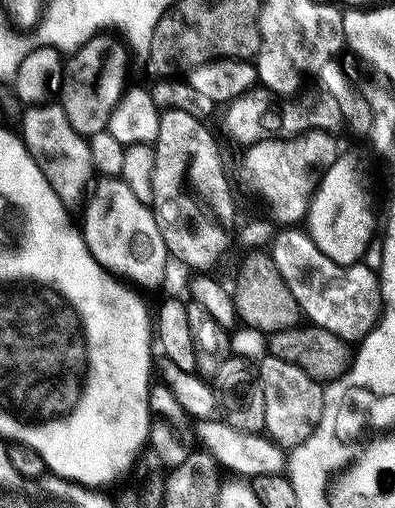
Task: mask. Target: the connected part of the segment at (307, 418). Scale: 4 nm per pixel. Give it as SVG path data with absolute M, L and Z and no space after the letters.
M268 354L262 356L261 364L259 360L256 369L257 381L263 386L265 432L282 448L292 450L306 441L319 426L323 418L325 389L322 381L311 378L311 374L303 374L299 366L291 366L291 362L283 362L283 358Z

